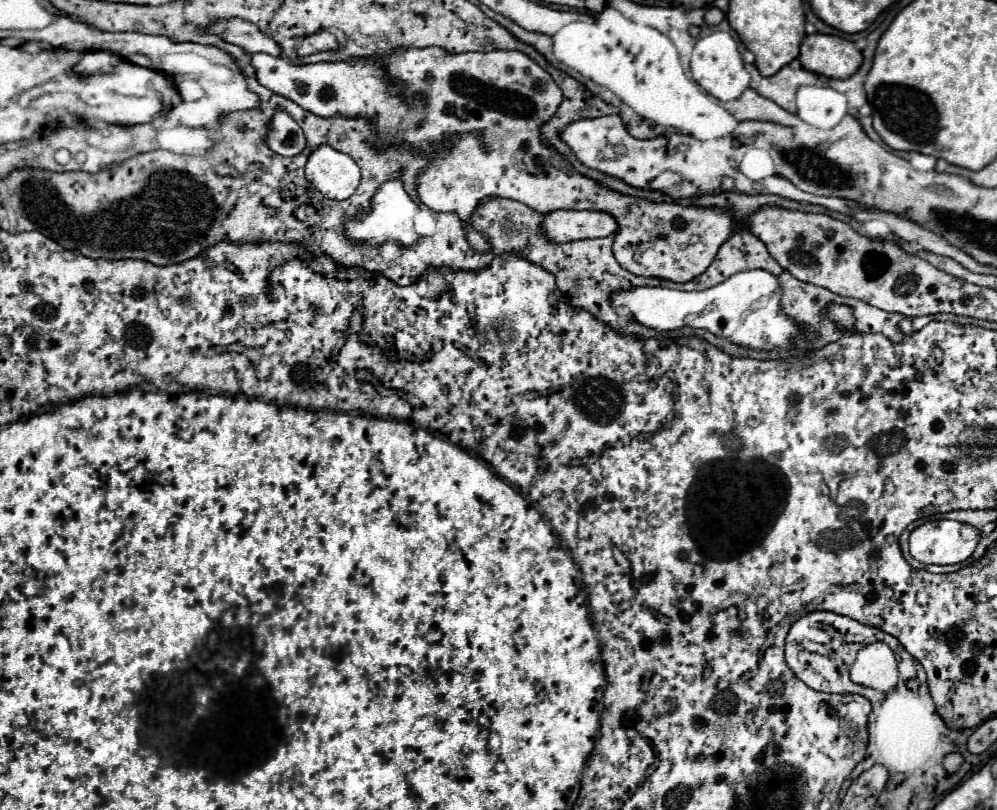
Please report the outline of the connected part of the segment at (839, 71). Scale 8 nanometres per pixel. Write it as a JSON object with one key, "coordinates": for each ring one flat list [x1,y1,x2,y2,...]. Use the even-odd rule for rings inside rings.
{"coordinates":[[813,33,803,39,799,61,803,69,817,75,847,79,851,73,855,73,855,69,859,69,863,55,843,37]]}

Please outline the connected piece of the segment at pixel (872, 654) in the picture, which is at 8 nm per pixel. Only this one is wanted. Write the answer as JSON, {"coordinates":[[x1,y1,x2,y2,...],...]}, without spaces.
{"coordinates":[[883,641,865,645,851,667,851,681,873,687,877,691,891,691,897,685,897,661,891,647]]}

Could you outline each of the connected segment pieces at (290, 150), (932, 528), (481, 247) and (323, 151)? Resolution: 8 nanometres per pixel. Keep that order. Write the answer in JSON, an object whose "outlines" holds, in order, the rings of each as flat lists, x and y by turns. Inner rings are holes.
{"outlines":[[[277,107,269,125,269,149,283,157,293,157,305,149,305,137,299,123,283,109]],[[939,519,927,521,911,531,911,557,923,565,951,565,965,561,979,543,979,531,973,525]],[[469,229,467,239,469,239,469,245,471,245,473,249,477,249,477,251,487,251,487,249,489,249,487,237,483,237,481,233,477,233,477,231,473,231,473,229]],[[319,145,307,159,305,175,329,199,347,199,355,193,361,173,357,163,331,145]]]}

